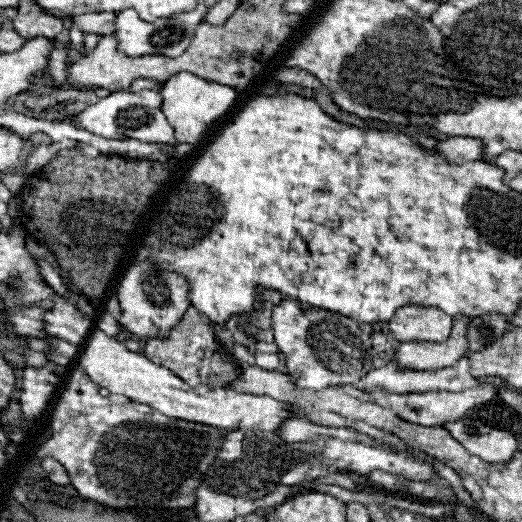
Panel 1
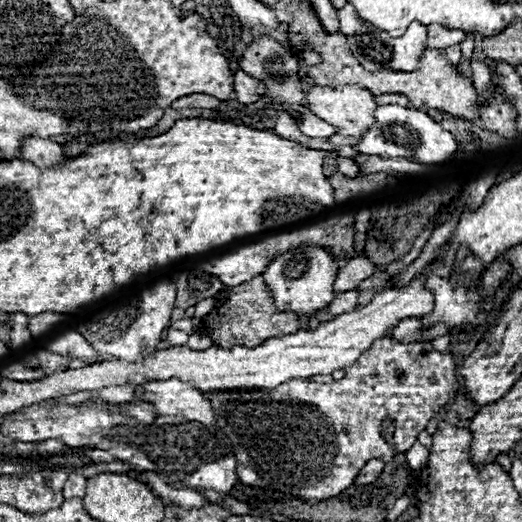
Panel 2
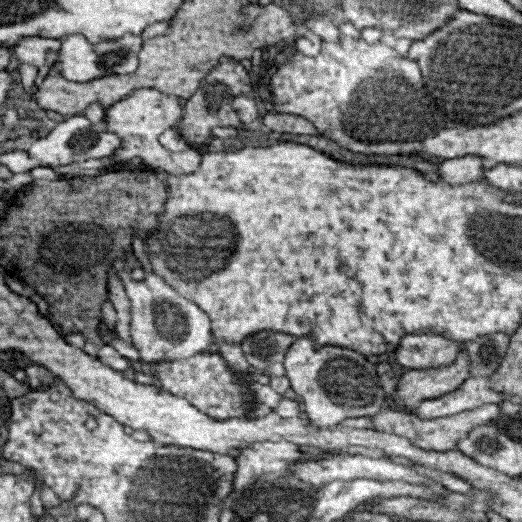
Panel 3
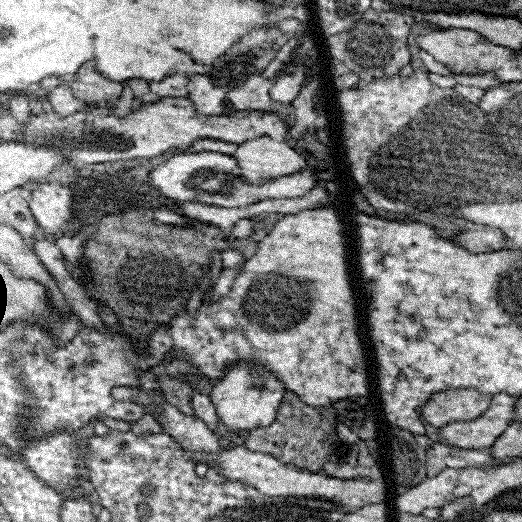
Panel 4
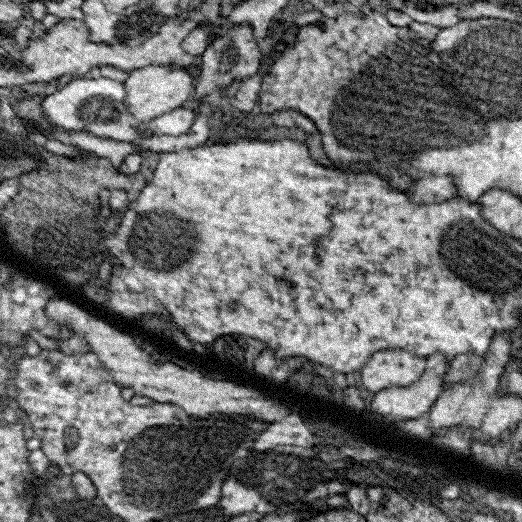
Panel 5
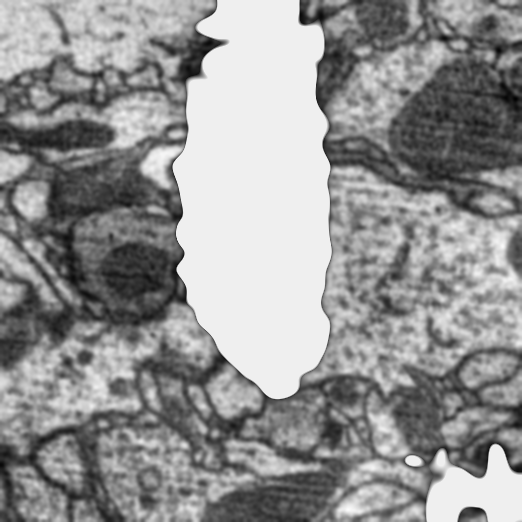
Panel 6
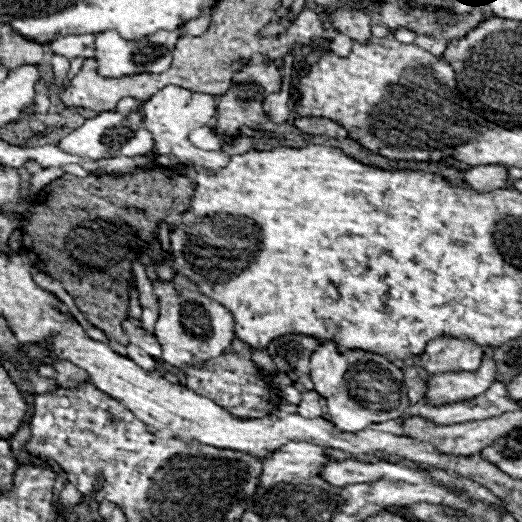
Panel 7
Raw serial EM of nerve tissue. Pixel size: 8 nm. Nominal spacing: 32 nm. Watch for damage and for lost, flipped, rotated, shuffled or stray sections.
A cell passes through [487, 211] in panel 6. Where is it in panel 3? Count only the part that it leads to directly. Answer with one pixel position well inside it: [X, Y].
[468, 169]

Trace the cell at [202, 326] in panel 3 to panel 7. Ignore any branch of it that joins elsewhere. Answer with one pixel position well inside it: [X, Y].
[192, 329]

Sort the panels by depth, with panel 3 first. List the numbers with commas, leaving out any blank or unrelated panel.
3, 7, 1, 2, 5, 4, 6

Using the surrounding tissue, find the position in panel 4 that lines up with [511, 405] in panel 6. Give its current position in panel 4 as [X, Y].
[477, 443]

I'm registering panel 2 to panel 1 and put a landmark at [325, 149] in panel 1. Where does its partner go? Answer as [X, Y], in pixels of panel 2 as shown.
[162, 165]

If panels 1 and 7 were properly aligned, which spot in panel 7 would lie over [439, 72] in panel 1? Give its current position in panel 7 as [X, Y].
[455, 106]

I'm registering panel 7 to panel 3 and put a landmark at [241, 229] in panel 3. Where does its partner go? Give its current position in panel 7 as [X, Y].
[269, 230]

